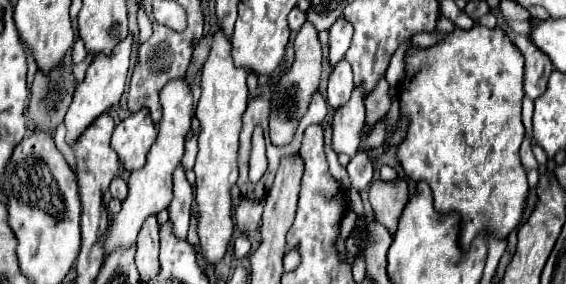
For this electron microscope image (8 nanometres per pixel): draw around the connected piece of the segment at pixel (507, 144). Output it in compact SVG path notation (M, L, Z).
M474 25L470 31L464 29L454 29L450 33L446 33L434 47L428 49L418 49L412 47L406 51L404 57L404 77L400 79L400 93L398 93L398 101L400 101L400 117L406 117L408 127L406 127L406 135L400 141L400 145L396 147L396 159L402 167L402 171L406 173L408 179L412 181L426 181L432 189L434 195L434 207L440 213L448 213L448 211L458 211L460 213L460 245L466 249L472 241L472 237L476 237L481 230L486 230L487 237L496 235L496 237L508 237L508 233L518 225L522 213L524 213L524 205L526 205L526 195L528 195L528 181L526 181L526 171L520 165L520 155L518 149L524 141L524 125L520 119L520 111L522 111L522 81L524 81L524 57L520 55L520 51L516 49L516 45L508 39L508 35L496 27L496 29L486 29L482 25Z

